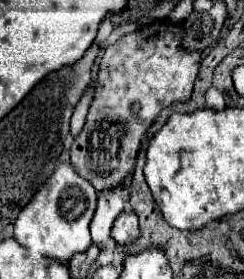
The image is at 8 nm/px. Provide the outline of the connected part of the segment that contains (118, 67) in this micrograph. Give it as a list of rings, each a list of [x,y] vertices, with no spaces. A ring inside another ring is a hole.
[[[155,22],[133,34],[125,34],[115,44],[107,46],[101,58],[101,64],[107,66],[107,74],[99,74],[99,88],[89,108],[87,122],[71,146],[71,166],[79,176],[91,182],[97,192],[131,186],[141,140],[155,116],[163,108],[191,98],[201,56],[199,52],[187,54],[185,50],[179,50],[181,38],[183,26]],[[133,102],[141,104],[139,118],[133,118],[131,114]]]

